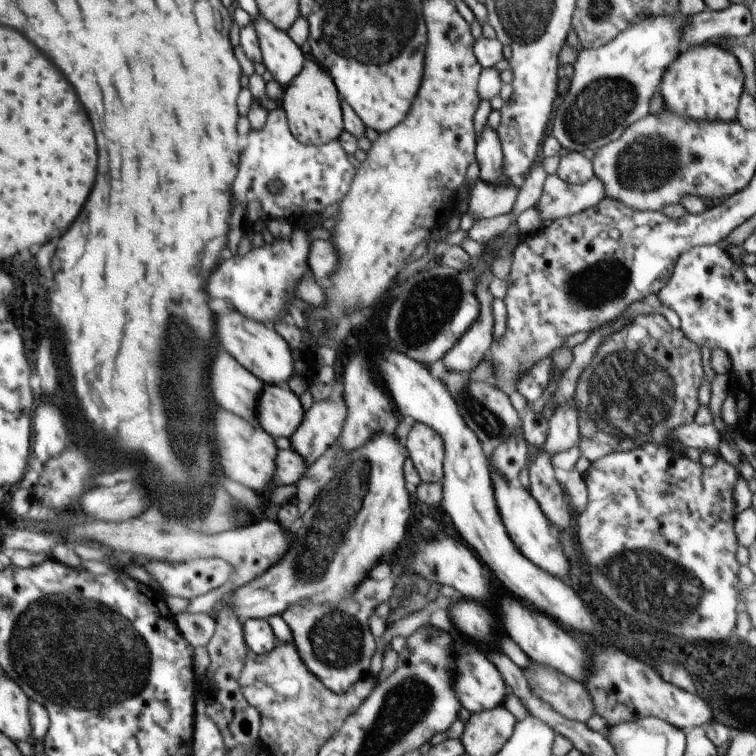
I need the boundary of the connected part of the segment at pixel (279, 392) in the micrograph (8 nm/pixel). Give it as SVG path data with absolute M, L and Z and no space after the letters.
M264 384L254 406L253 421L271 436L290 439L302 426L305 408L299 396L286 386Z

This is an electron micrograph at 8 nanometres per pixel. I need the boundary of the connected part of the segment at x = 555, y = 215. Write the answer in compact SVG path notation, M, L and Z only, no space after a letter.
M555 174L547 175L534 207L542 221L552 221L592 207L603 197L603 183L594 176L587 182L572 185L563 182Z

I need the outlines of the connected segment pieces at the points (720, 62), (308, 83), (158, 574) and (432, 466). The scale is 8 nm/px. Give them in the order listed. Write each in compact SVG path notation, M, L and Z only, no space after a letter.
M707 42L683 47L673 64L665 70L659 85L663 108L696 121L737 120L738 103L743 92L743 73L739 60L719 44Z
M306 60L303 70L287 86L283 106L290 120L292 132L305 145L321 146L337 138L343 130L337 86L330 73L318 61Z
M219 557L179 564L151 561L144 567L156 579L165 596L179 596L189 601L223 586L234 573L231 563Z
M415 421L405 442L409 460L423 483L442 480L444 442L439 433L425 423Z

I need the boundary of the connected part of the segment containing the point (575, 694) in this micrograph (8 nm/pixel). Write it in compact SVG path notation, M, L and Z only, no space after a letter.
M531 660L523 672L531 692L555 712L581 723L587 722L594 715L593 702L583 683Z

